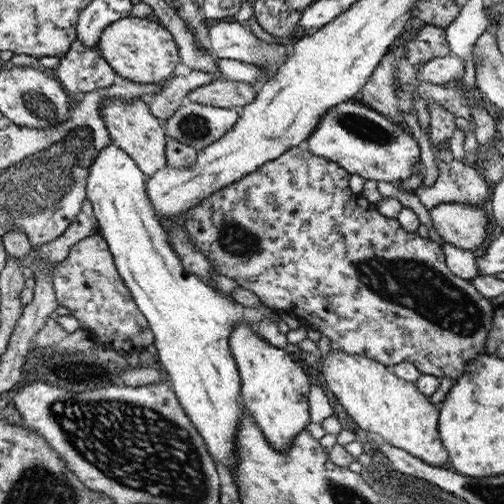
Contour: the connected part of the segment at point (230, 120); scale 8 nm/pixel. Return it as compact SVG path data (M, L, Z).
M185 101L164 124L169 137L192 146L198 152L233 131L239 118L241 114L237 108L218 108Z

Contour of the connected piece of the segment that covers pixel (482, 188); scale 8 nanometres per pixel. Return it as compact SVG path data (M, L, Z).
M432 142L432 151L440 172L438 180L433 186L426 187L424 185L414 190L414 194L418 196L424 207L430 211L434 206L441 203L457 203L469 205L470 207L482 207L487 205L490 200L492 190L486 181L482 179L476 168L467 162L455 160L452 152L447 144L443 144L441 148Z

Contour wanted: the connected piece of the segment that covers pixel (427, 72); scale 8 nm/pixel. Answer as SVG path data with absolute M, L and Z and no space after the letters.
M450 54L426 61L422 67L418 67L416 78L422 82L430 82L430 84L448 85L456 80L463 80L465 74L468 74L466 62Z

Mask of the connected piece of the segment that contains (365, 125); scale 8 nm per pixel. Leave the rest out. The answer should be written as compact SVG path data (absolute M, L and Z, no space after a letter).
M358 99L330 108L304 147L316 156L336 161L350 175L366 180L394 183L424 174L420 146L412 132Z

